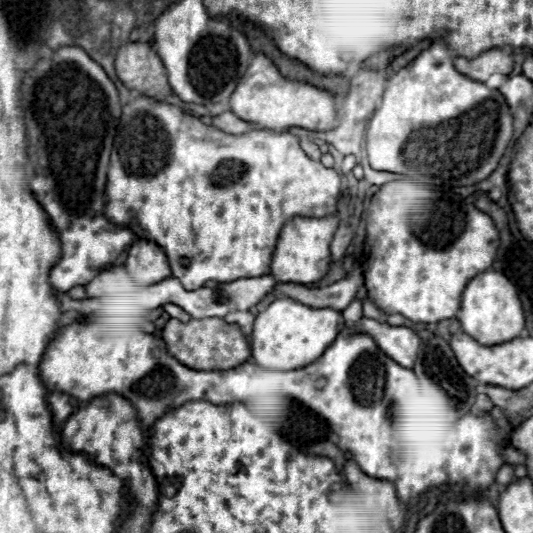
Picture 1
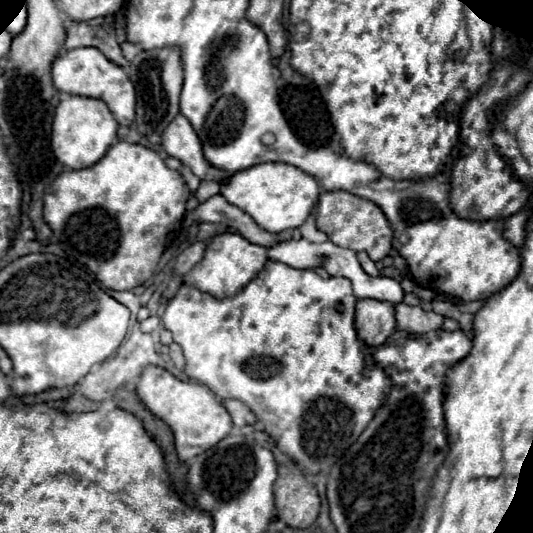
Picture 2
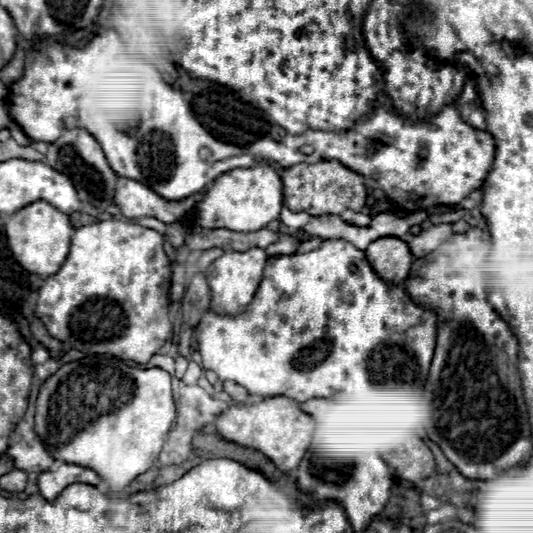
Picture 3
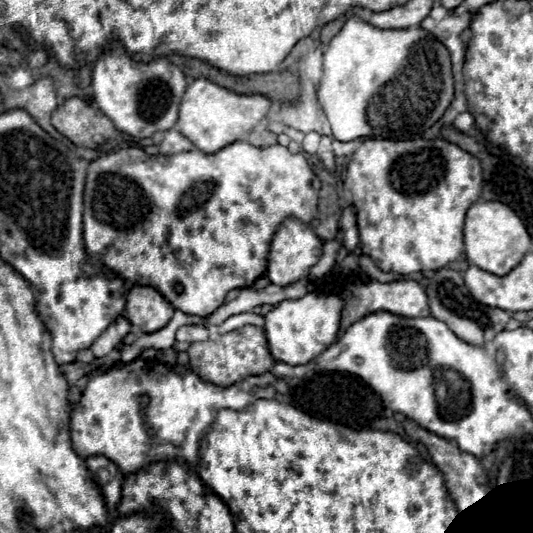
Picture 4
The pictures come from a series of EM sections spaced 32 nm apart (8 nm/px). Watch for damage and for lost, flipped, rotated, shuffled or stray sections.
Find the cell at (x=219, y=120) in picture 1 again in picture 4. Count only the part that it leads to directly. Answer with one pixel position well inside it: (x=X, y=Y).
(x=173, y=144)

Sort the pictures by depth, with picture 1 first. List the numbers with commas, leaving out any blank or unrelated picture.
1, 2, 3, 4

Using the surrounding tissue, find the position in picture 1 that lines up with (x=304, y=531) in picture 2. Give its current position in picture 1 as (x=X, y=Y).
(x=119, y=44)

